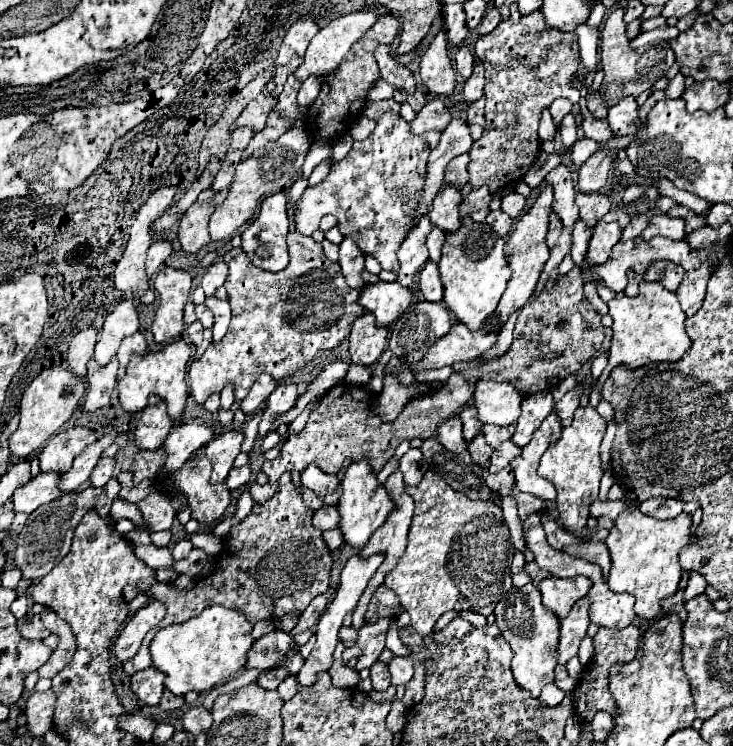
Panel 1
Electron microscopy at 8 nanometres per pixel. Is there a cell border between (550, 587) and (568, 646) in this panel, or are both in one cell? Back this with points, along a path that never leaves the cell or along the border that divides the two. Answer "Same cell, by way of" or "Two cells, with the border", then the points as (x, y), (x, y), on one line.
Two cells, with the border (560, 620), (567, 617), (571, 607), (578, 600), (587, 596)

